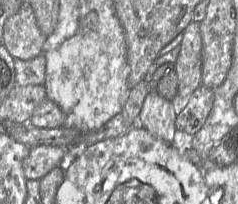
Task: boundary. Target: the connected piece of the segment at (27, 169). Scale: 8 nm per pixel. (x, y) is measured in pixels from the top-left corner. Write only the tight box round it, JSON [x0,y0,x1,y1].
[23,145,72,180]

